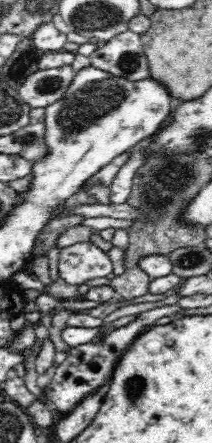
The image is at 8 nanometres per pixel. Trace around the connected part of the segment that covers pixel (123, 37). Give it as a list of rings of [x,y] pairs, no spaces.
[[[124,31],[99,46],[90,56],[91,66],[128,81],[150,78],[149,63],[140,34]]]

